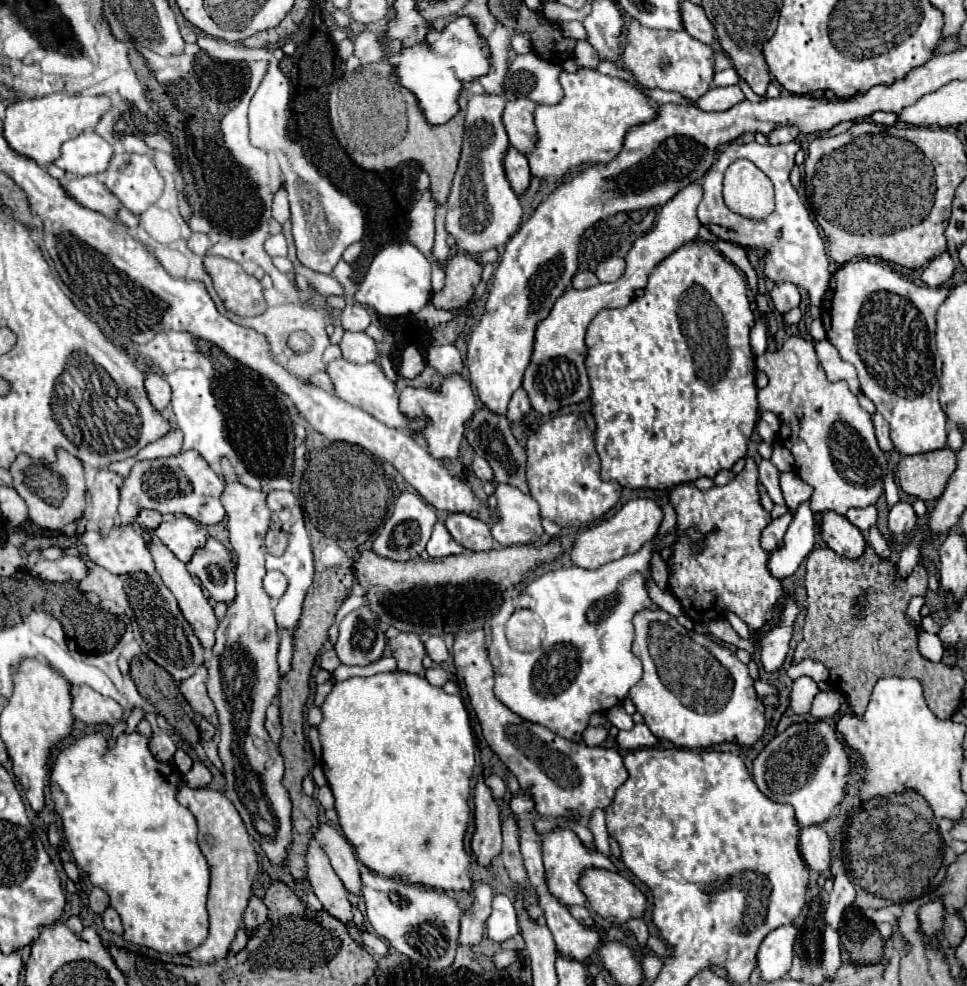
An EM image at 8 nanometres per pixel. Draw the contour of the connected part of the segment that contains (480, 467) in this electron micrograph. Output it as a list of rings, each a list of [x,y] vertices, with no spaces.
[[[478,455],[472,461],[472,469],[474,469],[474,473],[476,473],[478,479],[482,479],[482,481],[490,481],[492,479],[492,469],[490,469],[488,461],[482,459],[482,457],[478,457]]]

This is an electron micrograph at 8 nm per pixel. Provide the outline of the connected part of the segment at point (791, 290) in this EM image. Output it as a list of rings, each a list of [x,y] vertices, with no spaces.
[[[784,281],[784,283],[778,283],[778,285],[772,287],[770,299],[772,299],[776,311],[780,311],[784,315],[792,307],[798,307],[798,303],[800,303],[800,291],[798,291],[796,285],[790,285],[788,281]]]

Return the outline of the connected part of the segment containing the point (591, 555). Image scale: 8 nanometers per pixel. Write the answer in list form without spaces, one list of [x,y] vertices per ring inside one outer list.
[[[632,499],[624,503],[614,517],[580,533],[572,545],[570,561],[582,569],[598,569],[610,561],[636,553],[642,549],[642,545],[646,545],[646,541],[654,539],[660,521],[662,521],[662,509],[652,499]]]

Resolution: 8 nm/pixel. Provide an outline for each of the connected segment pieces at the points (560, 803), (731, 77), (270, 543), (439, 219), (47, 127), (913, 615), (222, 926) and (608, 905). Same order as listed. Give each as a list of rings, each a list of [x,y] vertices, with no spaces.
[[[472,631],[456,637],[452,657],[458,675],[464,677],[466,691],[480,719],[484,739],[518,779],[520,789],[534,801],[534,809],[540,817],[562,819],[566,813],[578,813],[574,821],[590,821],[594,809],[606,809],[610,801],[614,801],[614,791],[618,785],[622,785],[622,781],[626,781],[626,767],[618,749],[588,747],[584,743],[558,737],[550,729],[518,717],[504,703],[500,703],[492,691],[494,669],[488,659],[484,631]]]
[[[734,67],[726,69],[726,71],[720,71],[714,75],[714,85],[716,87],[728,87],[728,85],[736,85],[740,81],[738,73],[734,71]]]
[[[274,523],[266,535],[266,549],[270,555],[280,557],[286,551],[288,545],[288,533],[284,529],[278,527],[278,523]]]
[[[438,205],[436,207],[436,241],[434,241],[434,247],[432,247],[432,257],[444,267],[446,259],[450,257],[450,247],[446,243],[446,237],[448,233],[444,231],[444,205]]]
[[[46,95],[36,99],[22,99],[14,101],[6,107],[4,117],[4,137],[10,149],[16,153],[22,153],[22,157],[30,157],[32,161],[38,161],[38,165],[48,165],[60,155],[60,145],[72,137],[76,137],[80,131],[90,131],[102,113],[106,113],[110,107],[108,97],[90,97],[90,95]]]
[[[914,597],[912,601],[910,601],[910,605],[908,605],[908,617],[910,617],[910,621],[912,621],[912,625],[916,627],[916,629],[922,629],[922,625],[920,625],[920,621],[922,621],[922,617],[920,617],[920,607],[924,605],[924,597]]]
[[[182,783],[178,789],[178,801],[184,807],[188,807],[198,821],[198,845],[208,861],[212,877],[208,893],[210,935],[200,947],[190,951],[188,957],[200,963],[212,963],[214,959],[222,959],[228,955],[228,947],[242,923],[242,913],[248,905],[248,899],[252,897],[252,881],[258,873],[256,851],[236,807],[224,793],[210,787],[192,789],[186,783]]]
[[[586,869],[578,879],[582,893],[586,895],[590,909],[622,925],[630,917],[642,917],[646,907],[646,897],[622,875],[606,869]]]

